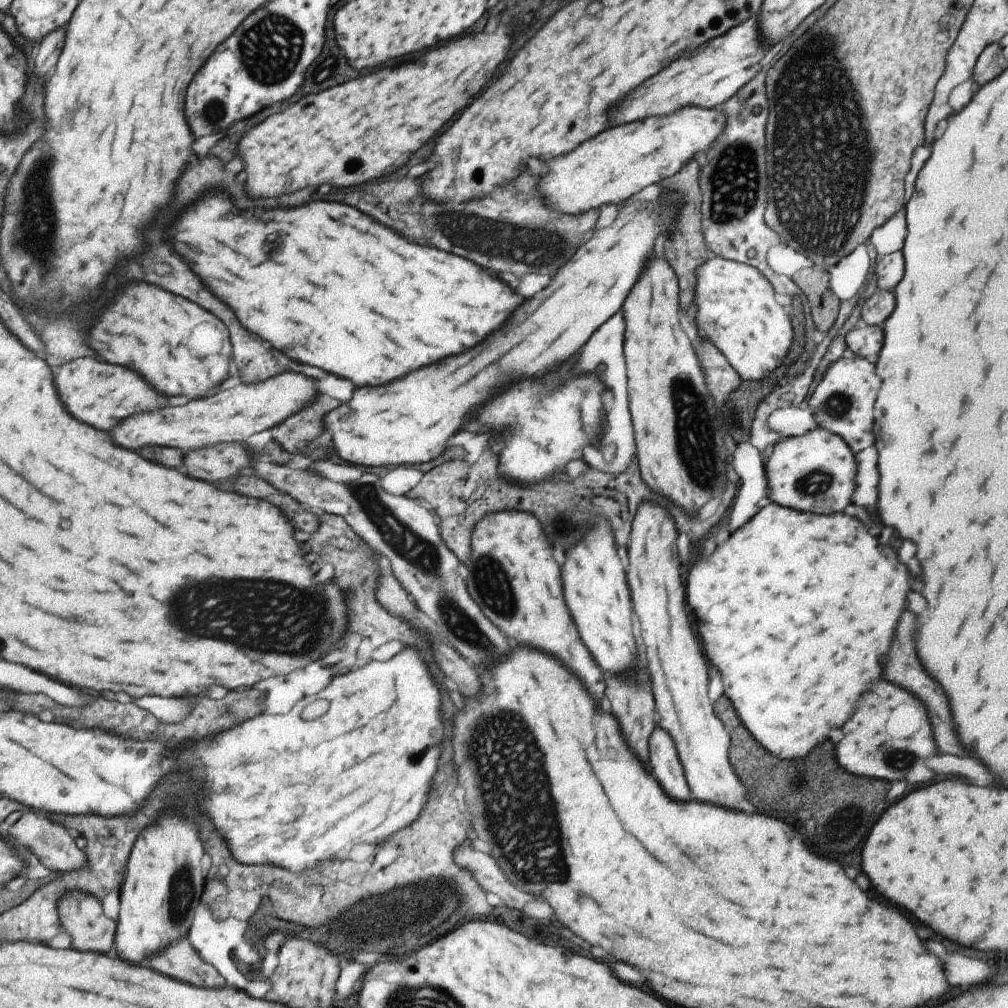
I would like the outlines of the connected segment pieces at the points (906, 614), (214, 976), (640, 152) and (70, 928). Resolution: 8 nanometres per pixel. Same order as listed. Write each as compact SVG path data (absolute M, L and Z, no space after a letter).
M909 610L901 612L901 616L897 620L897 626L895 626L895 636L893 636L881 664L883 664L883 678L885 680L889 680L893 684L899 684L901 688L915 694L923 702L923 706L927 710L927 716L929 716L929 724L931 724L931 732L933 732L937 750L947 752L947 754L965 756L965 750L959 746L959 742L955 738L953 724L949 720L949 708L947 708L947 702L943 698L943 692L939 690L939 686L935 686L933 680L927 678L927 674L923 674L923 668L919 666L919 660L915 656L915 618L913 618L913 614Z
M184 937L172 941L163 950L149 956L147 962L155 972L171 976L181 982L207 986L207 988L219 988L223 984L226 985L215 968L201 960Z
M689 107L673 114L671 118L645 118L643 122L633 122L611 130L603 130L603 134L601 132L595 134L595 138L581 142L571 152L557 158L547 158L545 162L547 170L538 176L536 192L539 192L540 200L549 210L570 217L577 217L585 213L585 210L597 208L601 204L615 204L615 202L627 200L637 190L675 174L685 162L694 159L695 152L706 153L708 146L715 141L721 129L726 130L727 123L724 120L724 115L718 108Z
M71 891L58 898L56 914L65 932L71 936L71 948L109 952L115 924L103 914L101 904L83 894Z

